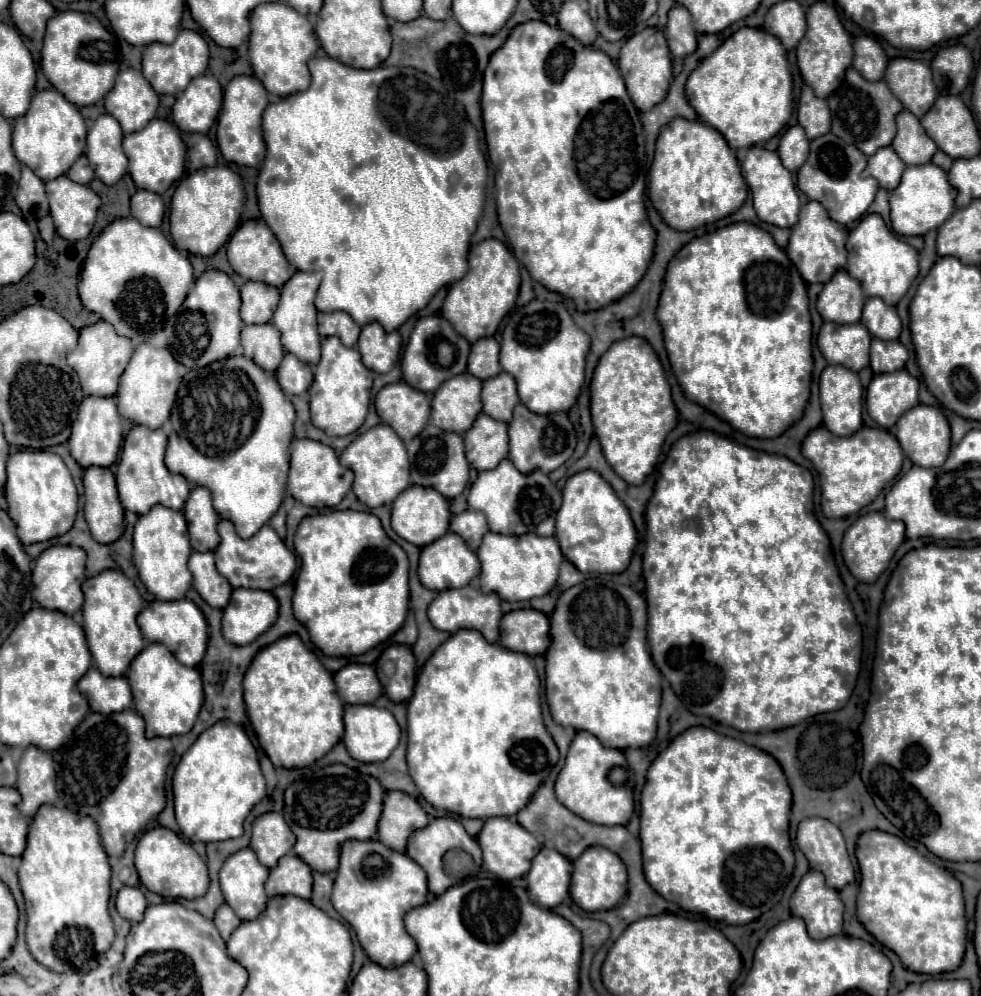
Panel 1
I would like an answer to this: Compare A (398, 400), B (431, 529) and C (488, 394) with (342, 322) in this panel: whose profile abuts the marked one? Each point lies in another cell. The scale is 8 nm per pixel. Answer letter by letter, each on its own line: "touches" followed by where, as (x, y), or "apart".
A: apart
B: apart
C: apart

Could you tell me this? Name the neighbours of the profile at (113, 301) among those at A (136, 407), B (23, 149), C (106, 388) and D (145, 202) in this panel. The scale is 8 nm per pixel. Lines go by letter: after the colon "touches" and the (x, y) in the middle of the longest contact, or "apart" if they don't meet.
A: touches (143, 341)
B: apart
C: touches (117, 331)
D: touches (142, 223)

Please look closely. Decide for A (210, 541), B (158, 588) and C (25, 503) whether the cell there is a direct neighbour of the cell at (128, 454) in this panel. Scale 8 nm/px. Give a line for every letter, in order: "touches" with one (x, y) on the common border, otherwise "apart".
A: touches (187, 497)
B: touches (163, 506)
C: apart

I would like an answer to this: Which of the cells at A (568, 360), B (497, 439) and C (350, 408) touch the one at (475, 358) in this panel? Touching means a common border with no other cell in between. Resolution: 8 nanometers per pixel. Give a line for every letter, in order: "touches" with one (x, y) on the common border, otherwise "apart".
A: touches (498, 357)
B: apart
C: apart

